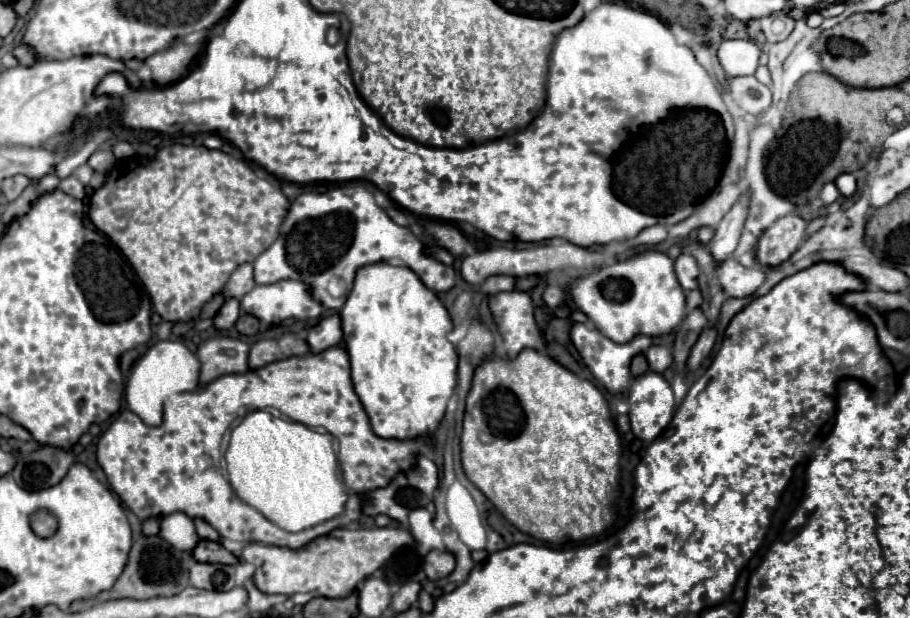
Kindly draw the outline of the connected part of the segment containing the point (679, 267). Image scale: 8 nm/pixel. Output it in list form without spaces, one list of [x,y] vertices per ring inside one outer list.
[[[679,254],[677,260],[675,260],[675,274],[677,274],[679,284],[681,284],[685,290],[697,288],[699,268],[697,268],[697,262],[695,262],[693,256],[689,256],[689,254]]]

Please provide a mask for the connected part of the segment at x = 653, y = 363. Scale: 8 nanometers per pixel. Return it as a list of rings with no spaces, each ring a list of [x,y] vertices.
[[[651,346],[647,352],[647,362],[649,362],[649,370],[651,372],[665,372],[671,364],[671,350],[665,346]]]

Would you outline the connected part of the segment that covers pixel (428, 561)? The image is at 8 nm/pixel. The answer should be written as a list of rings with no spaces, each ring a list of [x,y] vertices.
[[[431,550],[427,556],[425,556],[425,564],[423,564],[423,570],[425,574],[431,578],[431,580],[439,580],[439,578],[445,578],[453,572],[455,568],[455,556],[447,550]]]

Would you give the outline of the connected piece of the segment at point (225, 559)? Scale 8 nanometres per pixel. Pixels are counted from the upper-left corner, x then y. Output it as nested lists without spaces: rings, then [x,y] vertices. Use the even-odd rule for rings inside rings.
[[[199,540],[191,554],[197,562],[219,562],[219,564],[237,564],[239,562],[235,560],[235,554],[227,552],[219,542],[209,542],[209,540]]]

